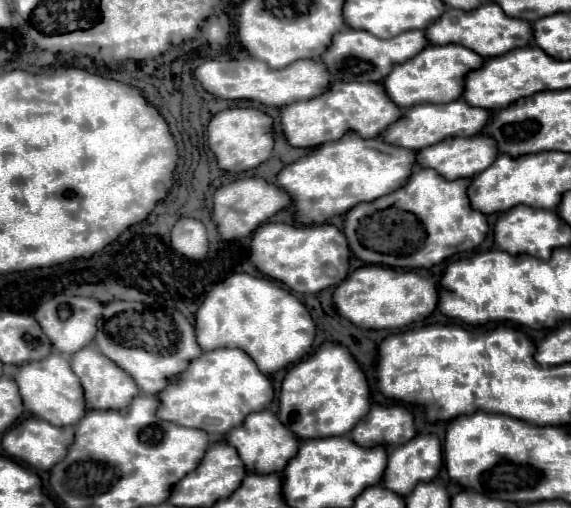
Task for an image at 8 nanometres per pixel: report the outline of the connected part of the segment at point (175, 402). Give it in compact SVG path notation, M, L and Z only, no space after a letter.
M218 348L192 360L188 370L180 374L178 384L166 386L158 398L162 402L158 410L162 420L200 428L214 438L222 438L240 426L248 414L264 410L274 398L274 388L270 378L258 370L246 352L240 348Z

